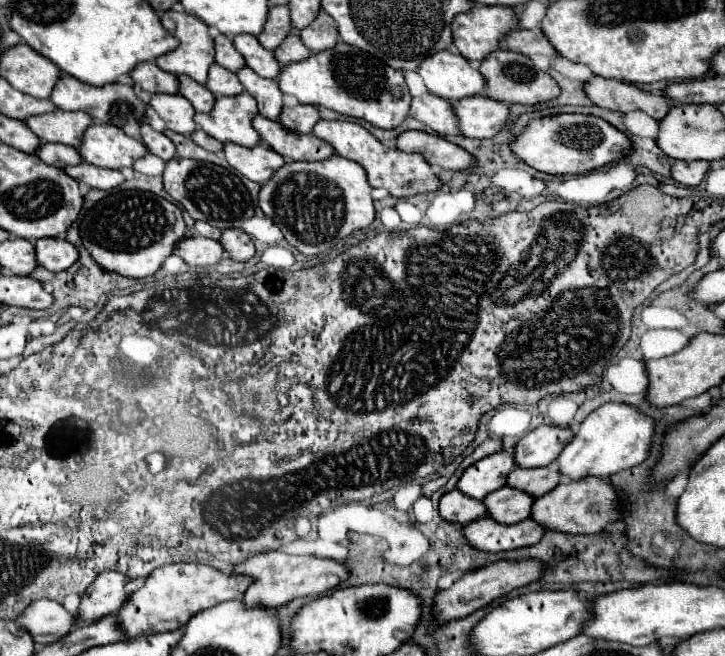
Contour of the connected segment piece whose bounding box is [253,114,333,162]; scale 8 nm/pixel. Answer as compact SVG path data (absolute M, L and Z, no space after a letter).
M259 114L253 118L253 128L261 136L261 142L265 142L269 148L281 154L287 162L295 162L295 160L313 162L333 156L333 148L327 142L315 138L313 134L297 136L295 132L287 132L285 128L281 128L281 124L273 120L265 120Z

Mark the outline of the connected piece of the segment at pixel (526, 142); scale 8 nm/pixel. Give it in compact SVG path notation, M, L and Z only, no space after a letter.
M555 114L545 118L531 118L527 128L509 144L509 148L527 166L549 176L561 176L585 174L609 162L625 158L629 154L631 142L623 132L597 116Z

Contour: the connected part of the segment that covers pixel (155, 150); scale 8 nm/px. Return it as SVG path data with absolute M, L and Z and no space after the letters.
M143 124L143 126L141 126L141 142L145 144L145 148L147 148L151 154L159 156L163 162L175 158L175 152L177 152L177 150L175 150L175 144L173 144L165 134L155 132L149 124Z

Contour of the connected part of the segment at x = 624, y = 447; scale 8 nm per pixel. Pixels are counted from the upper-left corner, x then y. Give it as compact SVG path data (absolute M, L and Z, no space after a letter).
M623 402L603 404L579 424L575 438L559 454L559 472L571 480L581 480L585 476L609 478L619 470L637 466L649 458L655 436L655 424L657 422L653 418L639 412L635 406Z

